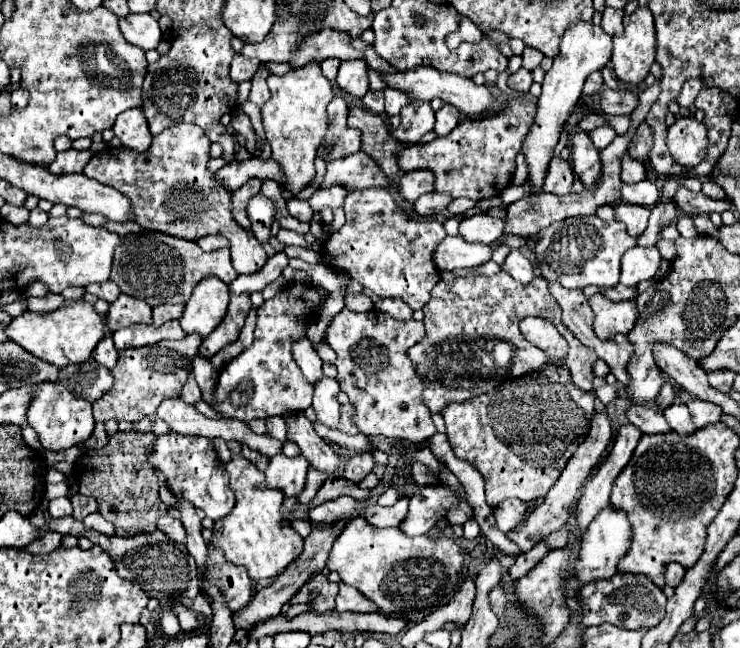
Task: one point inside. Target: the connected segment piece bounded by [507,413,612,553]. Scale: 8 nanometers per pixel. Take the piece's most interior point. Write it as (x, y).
(541, 521)

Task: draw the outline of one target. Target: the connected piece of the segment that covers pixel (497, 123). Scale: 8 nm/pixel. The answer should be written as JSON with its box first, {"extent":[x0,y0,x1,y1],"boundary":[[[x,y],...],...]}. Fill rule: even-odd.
{"extent":[400,99,536,201],"boundary":[[[510,99],[500,115],[486,119],[466,119],[450,135],[436,137],[424,145],[410,145],[400,153],[400,169],[430,169],[436,173],[436,191],[472,201],[496,197],[510,183],[516,169],[516,155],[534,125],[536,103]]]}

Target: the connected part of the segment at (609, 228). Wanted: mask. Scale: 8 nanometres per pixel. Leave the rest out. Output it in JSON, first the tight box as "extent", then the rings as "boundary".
{"extent":[534,215,636,289],"boundary":[[[596,215],[590,217],[570,217],[548,225],[536,235],[534,255],[536,265],[542,269],[546,281],[558,281],[566,289],[582,289],[586,285],[614,287],[620,279],[620,259],[624,251],[636,245],[636,239],[630,237],[618,221],[602,221]]]}

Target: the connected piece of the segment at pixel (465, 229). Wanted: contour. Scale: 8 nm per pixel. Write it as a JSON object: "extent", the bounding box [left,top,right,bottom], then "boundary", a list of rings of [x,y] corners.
{"extent":[460,213,506,243],"boundary":[[[476,213],[464,221],[460,221],[460,237],[466,241],[480,241],[480,243],[494,243],[506,227],[506,219],[498,219],[492,213]]]}

